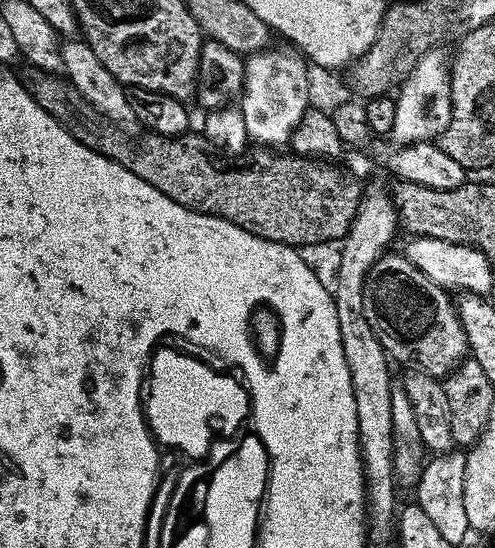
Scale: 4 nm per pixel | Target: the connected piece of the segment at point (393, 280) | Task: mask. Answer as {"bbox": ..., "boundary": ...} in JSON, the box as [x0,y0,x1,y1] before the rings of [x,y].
{"bbox":[364,252,467,380],"boundary":[[[386,252],[377,258],[365,278],[365,315],[364,320],[374,330],[382,348],[397,362],[414,362],[416,369],[430,377],[441,380],[446,377],[466,357],[467,347],[460,316],[450,291],[435,284],[423,271],[415,268],[404,253]]]}

